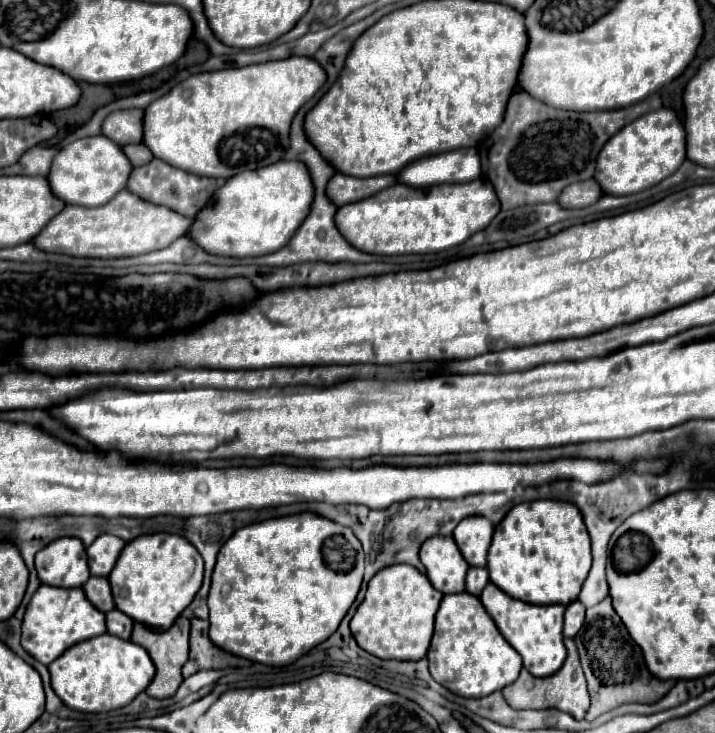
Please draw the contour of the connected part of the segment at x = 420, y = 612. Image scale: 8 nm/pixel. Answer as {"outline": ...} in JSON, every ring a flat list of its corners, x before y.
{"outline":[[389,565,383,567,379,573,373,575,369,581,367,593,363,603,357,607,353,619,351,619,351,633,361,649,367,653,381,657,381,659,399,659,399,661,419,661,427,655,429,641,433,635,433,617,439,609,439,603,443,599,443,593,437,591,427,575,419,573,413,565]]}

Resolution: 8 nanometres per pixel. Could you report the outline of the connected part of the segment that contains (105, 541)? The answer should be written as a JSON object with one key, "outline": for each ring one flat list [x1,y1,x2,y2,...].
{"outline":[[99,535,89,547,87,547,87,555,89,555,89,569,91,575,97,577,107,577,121,553,121,549,125,547,125,541,115,537,115,535]]}

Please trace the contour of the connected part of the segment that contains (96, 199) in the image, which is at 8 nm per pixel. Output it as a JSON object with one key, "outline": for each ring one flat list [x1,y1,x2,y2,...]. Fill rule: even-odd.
{"outline":[[105,135,85,137,63,147,53,159,49,171,49,185,57,197,63,197,67,205,83,205,83,207,99,207,109,203,119,191,127,187,129,175,133,171,131,161,123,153,121,145,111,141]]}

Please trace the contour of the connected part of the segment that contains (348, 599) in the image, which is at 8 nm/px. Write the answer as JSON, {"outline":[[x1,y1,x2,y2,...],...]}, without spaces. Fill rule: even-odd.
{"outline":[[309,511,297,513,297,515,287,515,287,517,275,517,275,519,267,519,267,521,237,529,227,539,227,545,223,545,223,549,219,551,219,557,217,557,217,563,213,569,213,581,211,581,211,589,209,589,207,598,209,611,211,611,211,627,208,630,211,641,237,657,245,657,249,661,257,661,263,665,289,665,289,663,297,661,301,655,305,655,309,649,323,643,337,631,341,619,347,615,349,607,353,605,353,601,359,593,359,587,363,581,363,559,365,559,365,555,363,555,361,543,349,527,339,525,327,517,317,515,317,513,309,513]]}

